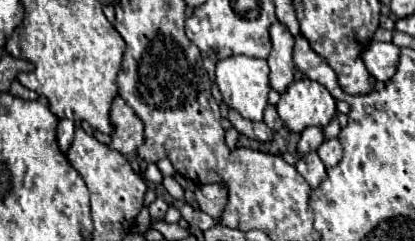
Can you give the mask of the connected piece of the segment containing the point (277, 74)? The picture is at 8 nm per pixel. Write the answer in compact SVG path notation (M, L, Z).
M276 21L270 27L270 39L272 39L272 49L268 55L270 87L276 89L278 93L282 93L294 79L294 75L292 75L292 71L294 71L294 61L292 61L294 37L282 21Z

